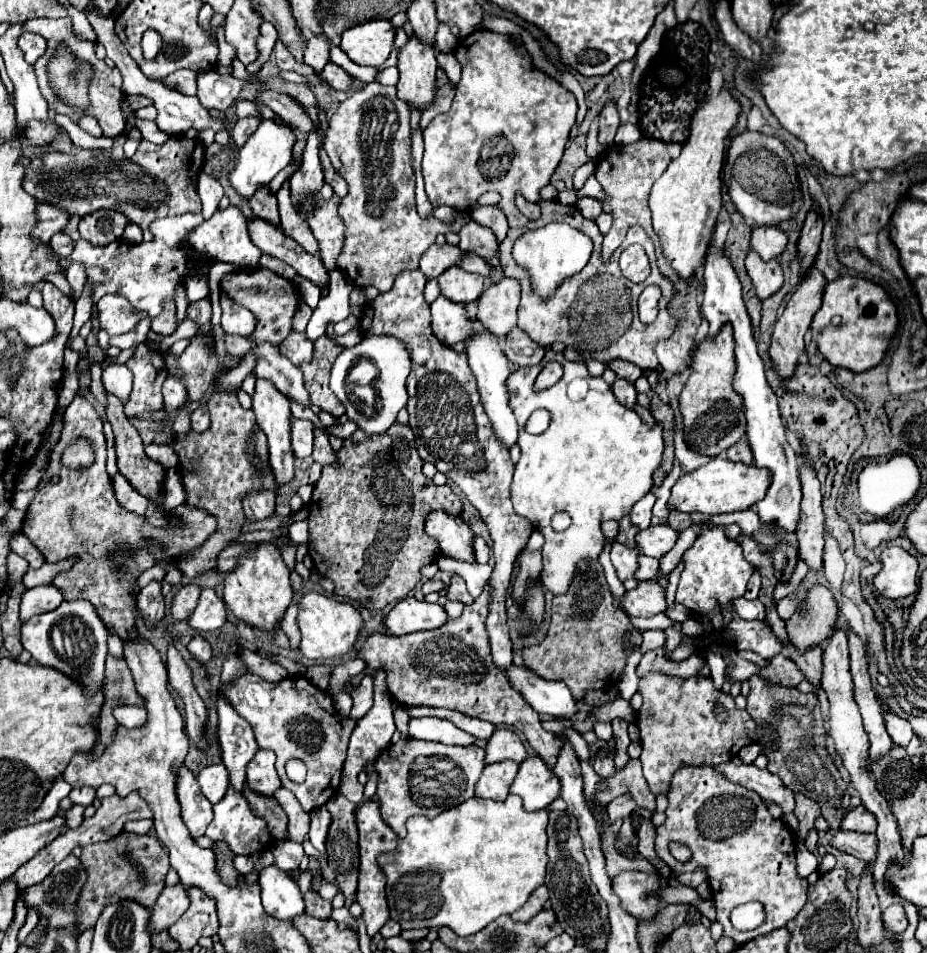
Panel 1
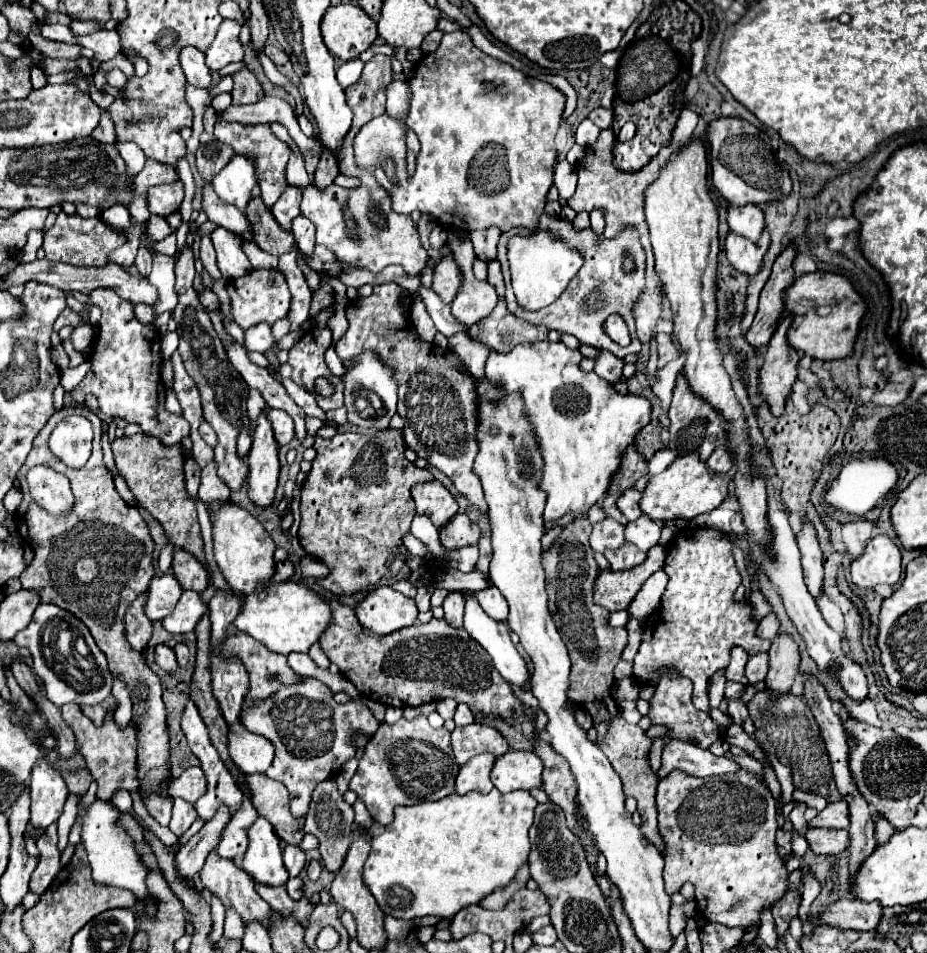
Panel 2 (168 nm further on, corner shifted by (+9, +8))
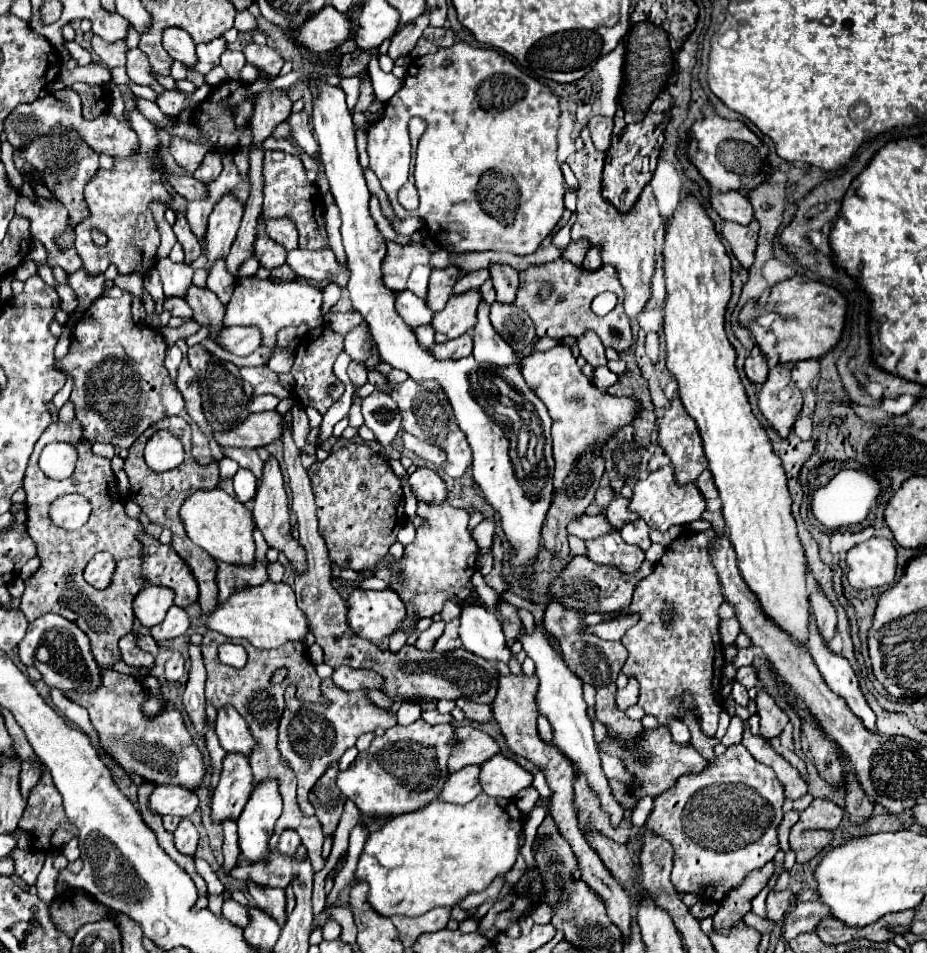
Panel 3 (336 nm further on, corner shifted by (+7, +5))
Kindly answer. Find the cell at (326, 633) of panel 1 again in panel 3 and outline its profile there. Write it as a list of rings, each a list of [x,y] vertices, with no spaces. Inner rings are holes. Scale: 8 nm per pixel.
[[[264,582],[256,588],[246,588],[242,592],[234,592],[226,604],[218,604],[218,608],[204,616],[204,622],[210,630],[216,630],[232,640],[244,638],[252,646],[270,650],[280,648],[286,642],[304,642],[310,634],[310,624],[306,614],[298,608],[294,590],[284,582]]]

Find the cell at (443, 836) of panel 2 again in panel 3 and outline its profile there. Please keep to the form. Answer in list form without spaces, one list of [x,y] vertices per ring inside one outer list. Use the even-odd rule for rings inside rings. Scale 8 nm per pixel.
[[[484,792],[464,806],[434,800],[418,812],[394,816],[394,820],[388,820],[380,830],[372,832],[360,856],[356,876],[370,884],[368,902],[382,916],[402,914],[408,918],[418,918],[432,908],[454,908],[468,894],[486,890],[496,876],[512,870],[520,854],[524,818],[524,812],[514,802],[506,802],[502,806],[496,798],[486,796]]]

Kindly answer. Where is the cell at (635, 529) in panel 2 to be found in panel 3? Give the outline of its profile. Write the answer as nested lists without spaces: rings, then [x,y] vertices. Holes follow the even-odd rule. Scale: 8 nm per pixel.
[[[638,518],[636,522],[630,522],[630,524],[626,524],[622,530],[620,530],[620,534],[622,534],[622,538],[628,542],[628,544],[636,544],[636,546],[640,546],[644,552],[650,548],[650,528],[648,528],[648,524],[642,520],[642,518]]]

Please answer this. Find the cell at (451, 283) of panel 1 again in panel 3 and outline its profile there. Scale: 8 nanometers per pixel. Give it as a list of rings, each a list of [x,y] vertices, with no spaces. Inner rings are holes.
[[[448,266],[442,270],[432,270],[430,274],[430,284],[428,284],[428,298],[426,304],[438,312],[446,306],[448,298],[454,294],[454,284],[460,278],[460,268],[458,266]]]

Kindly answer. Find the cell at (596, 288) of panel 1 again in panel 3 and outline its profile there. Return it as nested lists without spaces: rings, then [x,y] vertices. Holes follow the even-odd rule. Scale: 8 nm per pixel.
[[[558,258],[554,262],[546,262],[546,264],[534,264],[526,270],[520,272],[520,286],[514,298],[514,306],[522,308],[534,322],[536,326],[536,336],[548,336],[548,338],[566,338],[566,336],[582,336],[582,332],[596,332],[602,340],[602,344],[606,348],[614,348],[616,352],[628,352],[634,346],[634,338],[632,338],[632,328],[626,326],[630,324],[628,316],[624,314],[622,308],[624,302],[624,292],[622,292],[622,284],[618,280],[618,274],[614,272],[612,264],[604,264],[598,270],[586,270],[582,266],[576,266],[572,262],[568,262],[566,258]],[[540,280],[550,280],[554,284],[554,296],[550,296],[548,300],[540,302],[534,300],[534,292],[538,290]],[[600,292],[614,292],[618,296],[618,304],[616,308],[606,314],[606,316],[594,316],[594,312],[590,310],[590,302],[596,298],[596,294]],[[610,328],[620,332],[620,338],[610,336]]]

